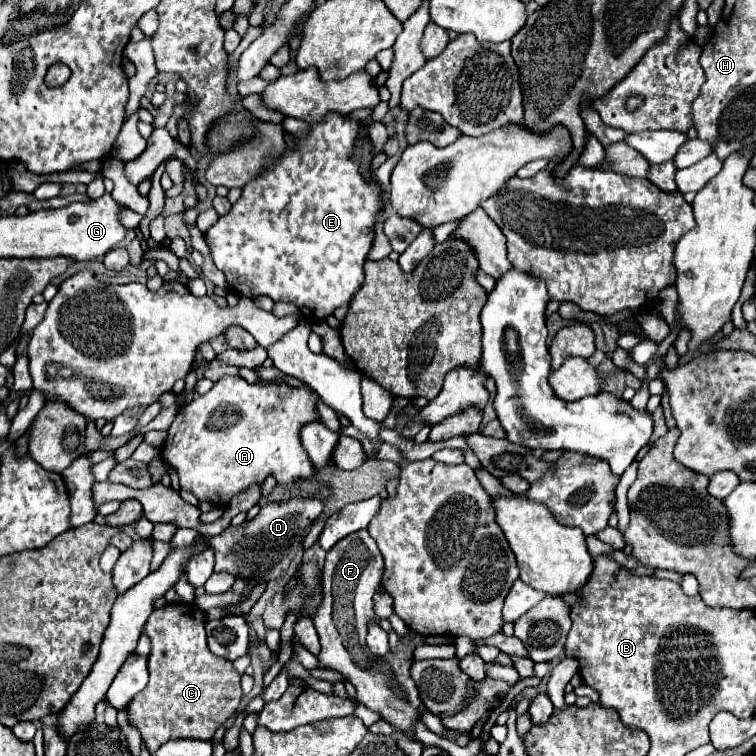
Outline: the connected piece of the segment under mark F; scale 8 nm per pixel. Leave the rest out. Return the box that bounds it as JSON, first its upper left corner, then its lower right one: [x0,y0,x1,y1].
[313,531,425,739]

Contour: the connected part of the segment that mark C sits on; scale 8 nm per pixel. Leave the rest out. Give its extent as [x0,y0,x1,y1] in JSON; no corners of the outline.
[127,603,241,753]

